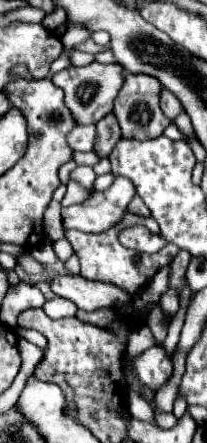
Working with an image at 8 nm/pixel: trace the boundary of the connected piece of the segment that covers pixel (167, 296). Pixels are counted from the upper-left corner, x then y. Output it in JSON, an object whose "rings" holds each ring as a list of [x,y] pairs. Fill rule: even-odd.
{"rings":[[[173,289],[165,291],[165,293],[161,295],[159,303],[161,303],[163,311],[167,311],[167,315],[169,315],[169,317],[171,317],[171,315],[175,315],[175,313],[177,313],[177,309],[179,309],[179,297],[175,295],[175,291],[173,291]]]}

